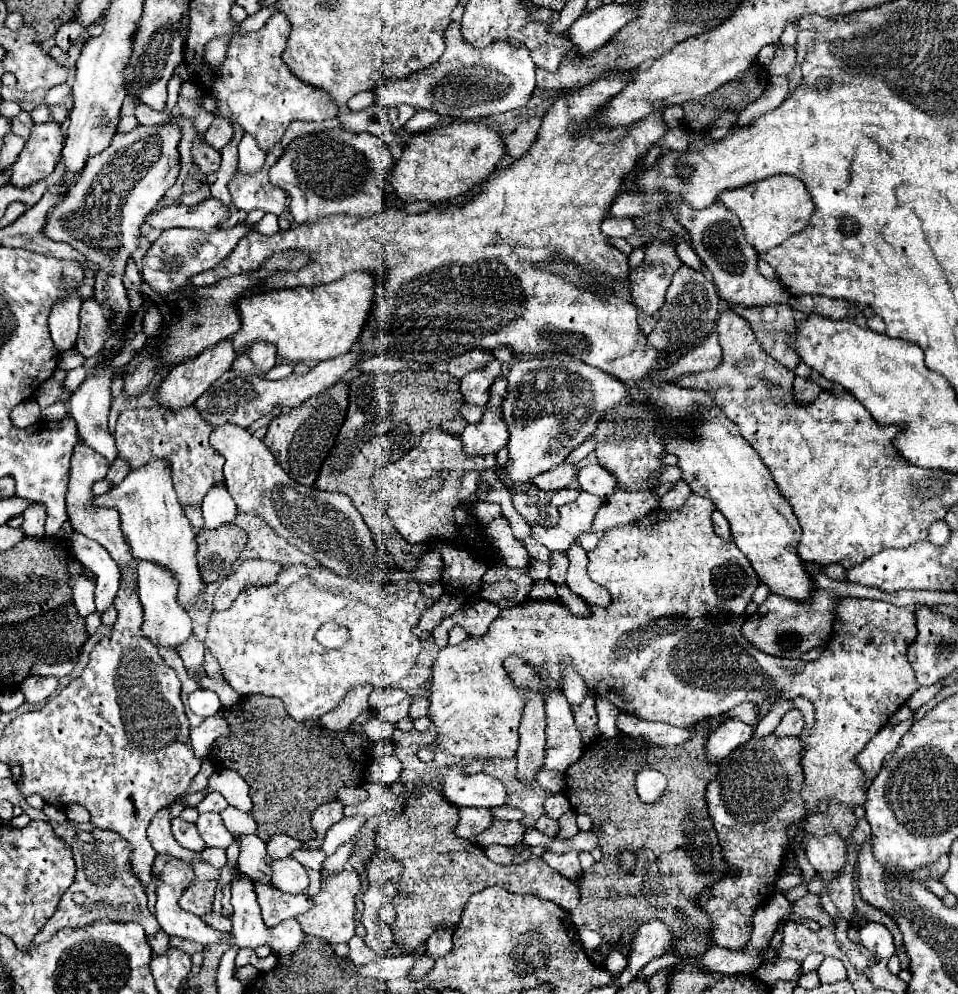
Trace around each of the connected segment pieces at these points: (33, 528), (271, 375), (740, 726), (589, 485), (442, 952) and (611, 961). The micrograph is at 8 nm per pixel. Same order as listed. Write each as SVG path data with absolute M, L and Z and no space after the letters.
M43 503L31 505L22 515L23 524L21 529L27 537L43 537L43 525L45 525L45 507Z
M277 363L265 377L267 379L285 379L293 373L293 365L291 363Z
M729 719L727 723L723 723L723 727L719 731L713 731L707 739L707 759L715 765L719 765L733 749L737 749L739 745L747 743L751 739L753 727L737 721L737 719Z
M599 465L579 469L577 481L583 491L595 493L597 497L601 497L601 501L605 501L615 491L615 479Z
M435 931L435 935L431 935L431 939L427 939L425 945L427 945L425 955L429 955L433 961L445 957L453 949L451 931Z
M613 951L613 953L607 957L605 967L607 967L607 971L609 971L609 973L619 975L619 973L627 967L627 959L623 959L623 955L619 955L619 951Z

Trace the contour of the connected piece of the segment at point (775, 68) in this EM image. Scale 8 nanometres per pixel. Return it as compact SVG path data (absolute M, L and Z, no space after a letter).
M775 45L775 49L777 49L775 57L773 57L771 65L767 67L769 75L787 75L787 73L791 73L796 65L795 49L793 47L791 49L779 49L777 45Z

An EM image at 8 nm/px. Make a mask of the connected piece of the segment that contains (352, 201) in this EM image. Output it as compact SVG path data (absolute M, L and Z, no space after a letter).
M329 129L323 135L307 135L291 143L279 163L271 167L271 183L291 195L291 215L297 225L311 225L329 215L369 219L387 203L381 179L389 177L391 169L393 157L377 135Z

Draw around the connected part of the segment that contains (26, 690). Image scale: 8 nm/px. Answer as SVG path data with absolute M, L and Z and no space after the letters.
M27 677L21 683L21 693L25 695L27 703L41 703L57 689L55 677Z

